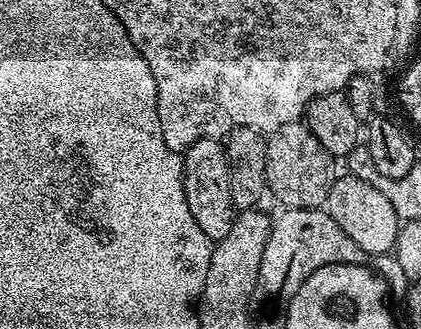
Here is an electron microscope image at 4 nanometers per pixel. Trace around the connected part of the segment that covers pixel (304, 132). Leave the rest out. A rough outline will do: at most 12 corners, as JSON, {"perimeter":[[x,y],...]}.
{"perimeter":[[306,122],[266,136],[267,191],[319,209],[336,160]]}

